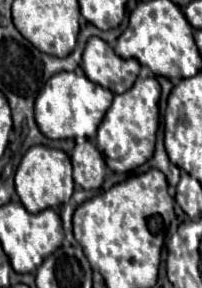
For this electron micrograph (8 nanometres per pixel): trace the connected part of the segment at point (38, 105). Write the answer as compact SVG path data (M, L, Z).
M61 71L53 75L35 101L35 121L39 131L47 139L73 139L87 137L95 139L99 121L113 101L113 93L101 85L91 83L83 73Z

